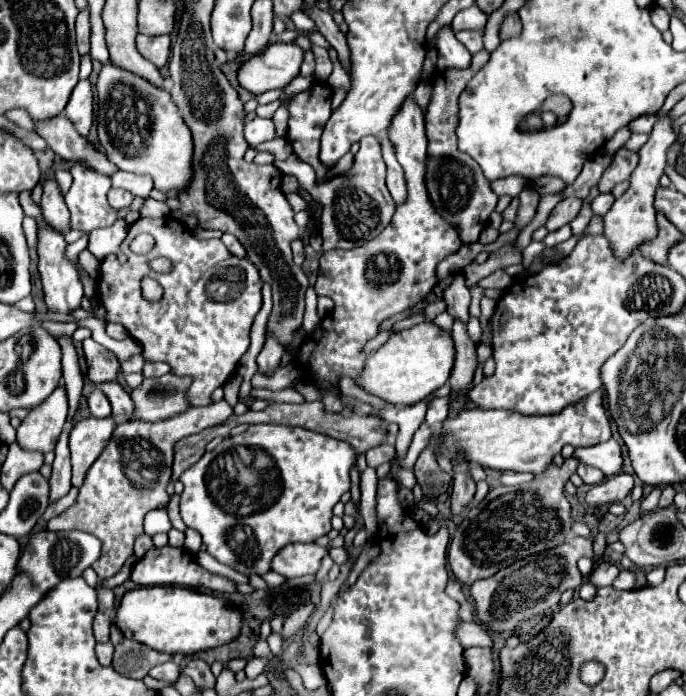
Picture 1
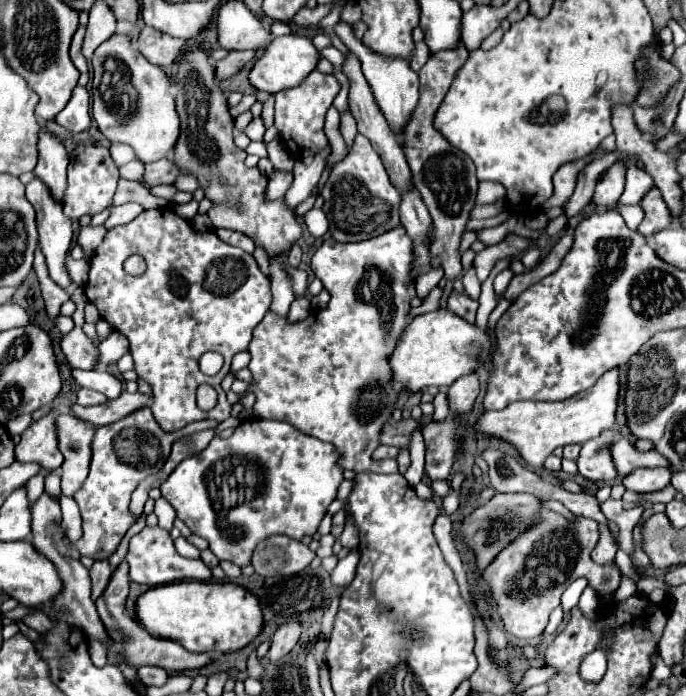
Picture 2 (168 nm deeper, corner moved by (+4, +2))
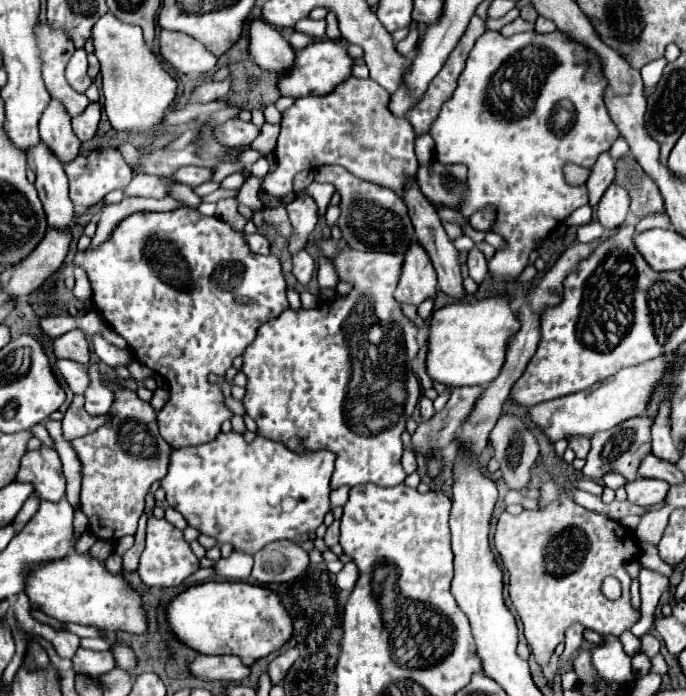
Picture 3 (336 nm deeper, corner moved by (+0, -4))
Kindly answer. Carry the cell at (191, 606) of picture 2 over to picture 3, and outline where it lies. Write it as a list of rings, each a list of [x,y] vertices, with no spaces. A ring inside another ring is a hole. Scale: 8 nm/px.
[[[209,580],[181,592],[167,606],[171,630],[201,654],[233,654],[245,662],[269,656],[293,636],[293,618],[277,592],[249,582]]]

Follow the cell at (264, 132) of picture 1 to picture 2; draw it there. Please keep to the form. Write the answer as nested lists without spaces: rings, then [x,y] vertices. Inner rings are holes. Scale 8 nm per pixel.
[[[253,118],[249,122],[249,126],[245,128],[245,134],[251,138],[251,140],[261,140],[263,138],[263,132],[265,132],[265,124],[261,118]]]

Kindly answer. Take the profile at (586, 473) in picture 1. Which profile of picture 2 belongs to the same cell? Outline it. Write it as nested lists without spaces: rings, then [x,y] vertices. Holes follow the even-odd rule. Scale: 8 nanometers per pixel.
[[[607,430],[607,434],[601,434],[599,438],[593,438],[583,444],[581,454],[577,458],[579,474],[591,482],[609,482],[617,478],[617,470],[611,462],[609,446],[619,438],[617,430]]]

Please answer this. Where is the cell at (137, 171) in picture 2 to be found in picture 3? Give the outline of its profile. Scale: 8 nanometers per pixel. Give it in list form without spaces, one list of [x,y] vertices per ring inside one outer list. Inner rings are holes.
[[[175,184],[175,186],[171,188],[171,196],[173,196],[175,200],[183,202],[185,206],[191,206],[191,208],[197,208],[197,206],[201,204],[201,198],[199,198],[189,186],[185,186],[185,184]]]

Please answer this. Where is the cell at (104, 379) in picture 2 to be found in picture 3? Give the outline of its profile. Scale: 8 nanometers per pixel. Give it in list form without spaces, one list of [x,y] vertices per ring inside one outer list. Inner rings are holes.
[[[57,360],[57,370],[65,378],[65,384],[73,394],[83,394],[89,384],[89,374],[85,364],[73,362],[73,360]]]

